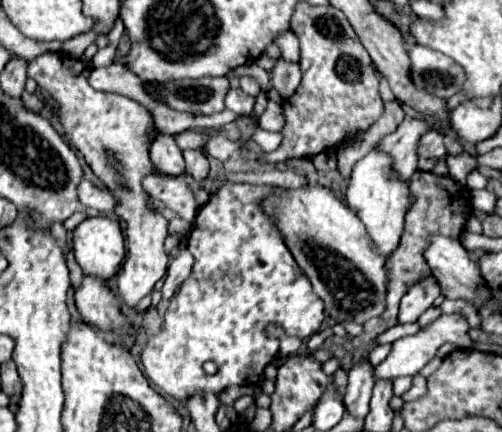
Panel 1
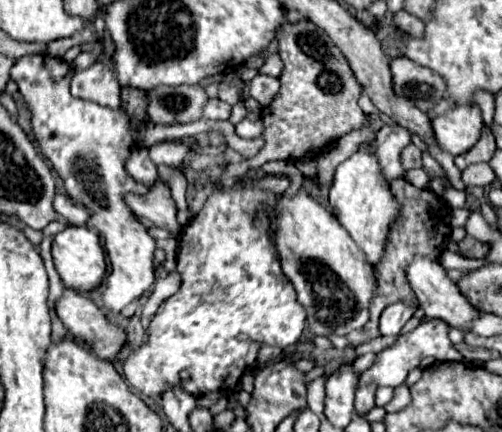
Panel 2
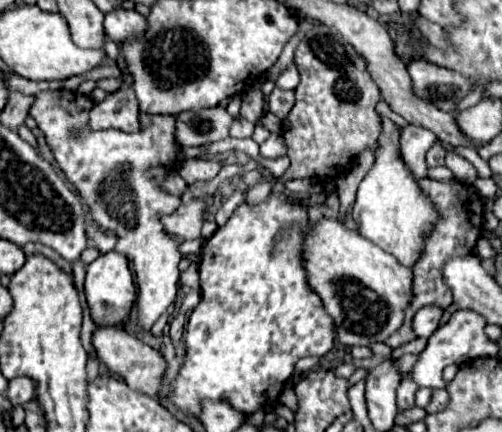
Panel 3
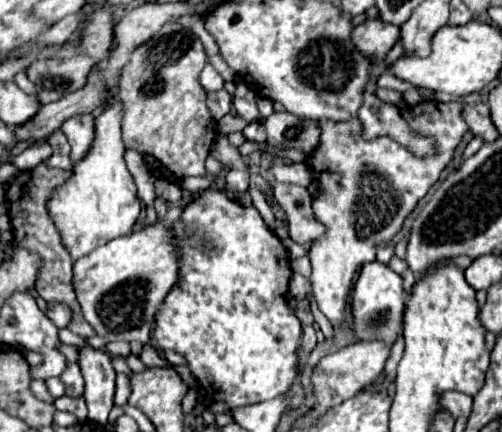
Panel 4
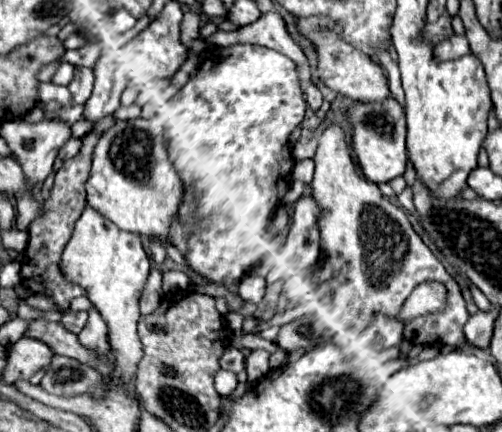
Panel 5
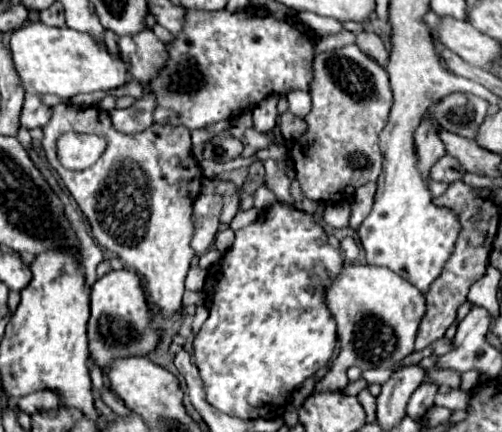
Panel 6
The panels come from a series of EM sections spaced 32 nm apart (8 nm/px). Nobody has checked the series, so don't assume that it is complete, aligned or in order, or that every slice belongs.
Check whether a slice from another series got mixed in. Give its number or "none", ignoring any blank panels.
none

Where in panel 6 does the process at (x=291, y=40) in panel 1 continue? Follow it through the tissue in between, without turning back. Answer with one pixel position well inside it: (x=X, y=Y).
(x=300, y=102)

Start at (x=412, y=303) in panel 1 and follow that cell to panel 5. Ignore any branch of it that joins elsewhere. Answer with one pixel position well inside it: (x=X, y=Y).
(x=68, y=150)

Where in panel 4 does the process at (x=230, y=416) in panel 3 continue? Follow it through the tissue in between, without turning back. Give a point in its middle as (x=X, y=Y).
(x=259, y=420)

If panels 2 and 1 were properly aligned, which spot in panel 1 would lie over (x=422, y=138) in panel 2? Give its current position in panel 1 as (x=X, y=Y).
(x=445, y=126)

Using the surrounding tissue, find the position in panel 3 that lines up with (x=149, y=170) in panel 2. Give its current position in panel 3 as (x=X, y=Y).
(x=178, y=187)

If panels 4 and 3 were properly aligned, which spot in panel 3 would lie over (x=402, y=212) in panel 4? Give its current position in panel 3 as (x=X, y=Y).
(x=91, y=200)

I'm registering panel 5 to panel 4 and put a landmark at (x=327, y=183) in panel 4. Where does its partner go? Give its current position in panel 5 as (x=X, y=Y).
(x=337, y=262)

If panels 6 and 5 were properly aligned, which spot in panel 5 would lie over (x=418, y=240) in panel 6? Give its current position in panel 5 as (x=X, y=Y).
(x=95, y=256)

